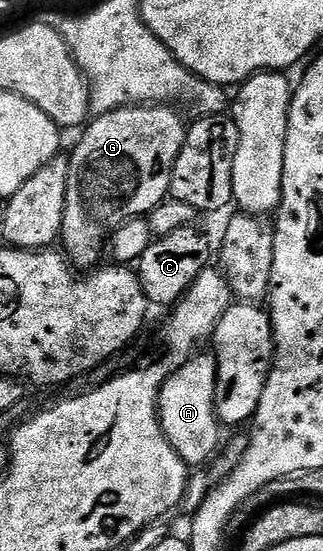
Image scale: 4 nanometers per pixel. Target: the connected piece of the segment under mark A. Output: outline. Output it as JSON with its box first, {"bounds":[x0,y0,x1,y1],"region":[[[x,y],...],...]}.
{"bounds":[158,353,220,465],"region":[[[195,353],[187,359],[182,367],[176,367],[164,381],[162,392],[158,395],[158,422],[162,425],[162,431],[166,435],[167,441],[176,449],[176,453],[188,465],[202,465],[206,458],[218,447],[218,430],[220,424],[218,414],[214,412],[214,402],[216,401],[216,361],[213,354]]]}

